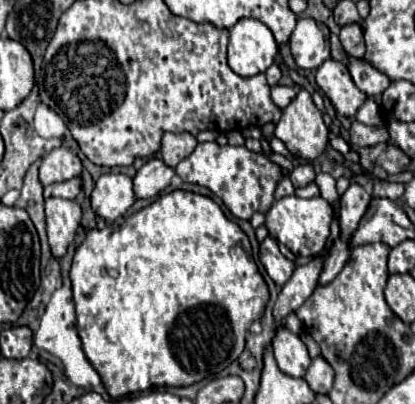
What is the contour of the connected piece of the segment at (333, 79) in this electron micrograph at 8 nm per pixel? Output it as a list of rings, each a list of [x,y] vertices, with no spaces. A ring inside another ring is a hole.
[[[332,57],[316,69],[316,83],[330,97],[334,109],[346,117],[352,117],[368,99],[368,95],[354,85],[346,65]]]

